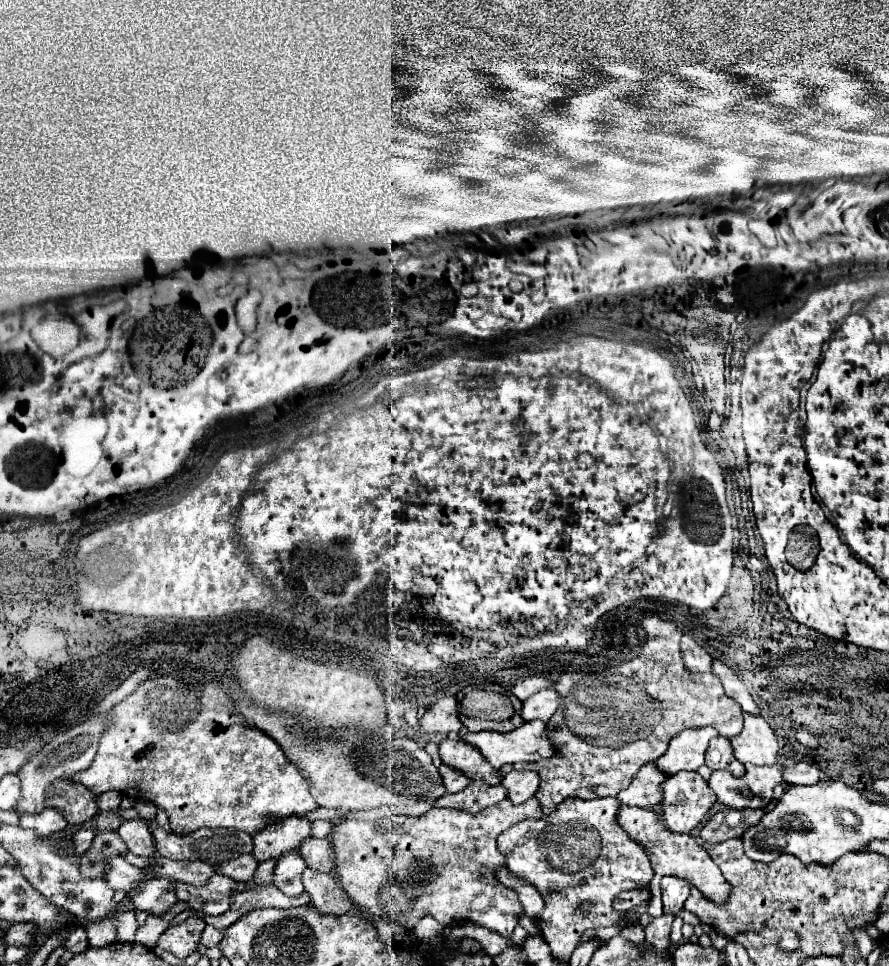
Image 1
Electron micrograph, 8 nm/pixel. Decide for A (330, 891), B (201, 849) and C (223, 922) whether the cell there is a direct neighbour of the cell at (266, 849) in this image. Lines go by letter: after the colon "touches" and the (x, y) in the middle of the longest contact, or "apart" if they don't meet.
A: apart
B: touches (252, 844)
C: apart

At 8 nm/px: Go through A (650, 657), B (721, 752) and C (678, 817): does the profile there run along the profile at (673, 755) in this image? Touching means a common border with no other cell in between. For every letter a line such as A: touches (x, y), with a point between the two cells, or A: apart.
A: touches (686, 729)
B: touches (707, 748)
C: touches (682, 770)

